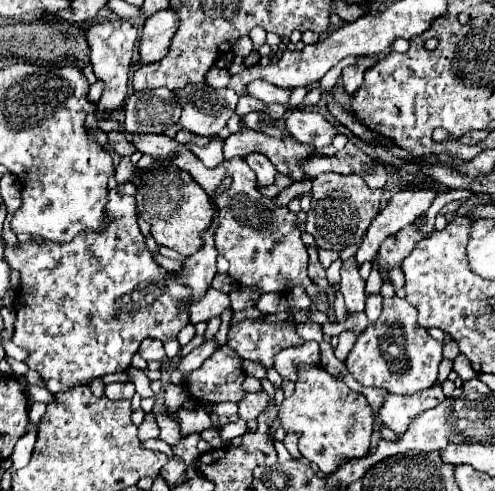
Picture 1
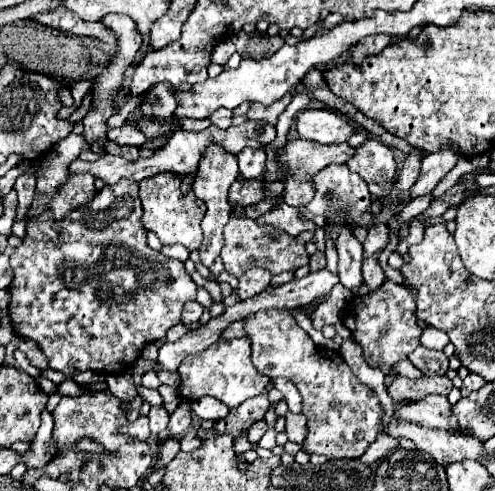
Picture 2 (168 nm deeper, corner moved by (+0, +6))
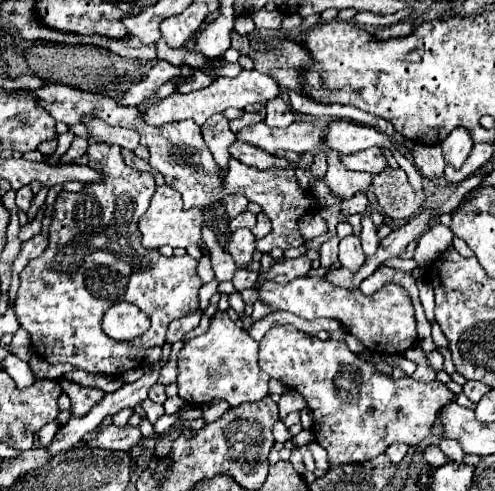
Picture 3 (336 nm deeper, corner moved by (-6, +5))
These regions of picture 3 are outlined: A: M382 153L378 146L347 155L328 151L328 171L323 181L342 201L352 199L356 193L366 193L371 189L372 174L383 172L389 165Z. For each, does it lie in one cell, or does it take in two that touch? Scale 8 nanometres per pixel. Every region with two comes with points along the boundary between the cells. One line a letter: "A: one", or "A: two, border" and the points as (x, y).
A: two, border (339, 154), (338, 159), (346, 167), (352, 170), (366, 171), (371, 174)

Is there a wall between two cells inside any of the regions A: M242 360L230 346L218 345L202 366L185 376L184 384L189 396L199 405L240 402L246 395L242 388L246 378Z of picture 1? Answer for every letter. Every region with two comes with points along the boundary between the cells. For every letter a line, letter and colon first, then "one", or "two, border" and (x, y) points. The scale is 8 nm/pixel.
A: one

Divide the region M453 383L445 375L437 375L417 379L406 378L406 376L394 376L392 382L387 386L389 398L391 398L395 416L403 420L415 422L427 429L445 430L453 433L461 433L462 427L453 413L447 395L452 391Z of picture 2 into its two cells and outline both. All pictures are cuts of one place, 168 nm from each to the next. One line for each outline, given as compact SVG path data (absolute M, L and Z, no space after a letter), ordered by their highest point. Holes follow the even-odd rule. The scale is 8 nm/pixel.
M397 375L387 386L387 392L392 401L393 411L395 411L401 404L423 400L430 394L447 396L452 391L452 385L451 380L445 375L423 376L417 379Z
M430 394L423 400L401 404L394 414L423 428L464 434L452 407L447 396Z

